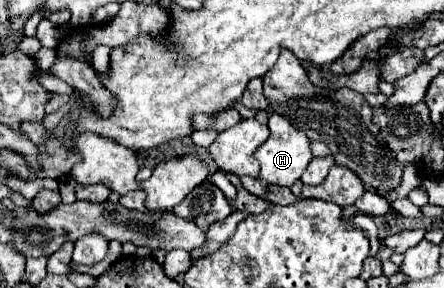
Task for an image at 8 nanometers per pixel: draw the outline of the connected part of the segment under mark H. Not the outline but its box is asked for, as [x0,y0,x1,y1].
[255,114,313,186]

